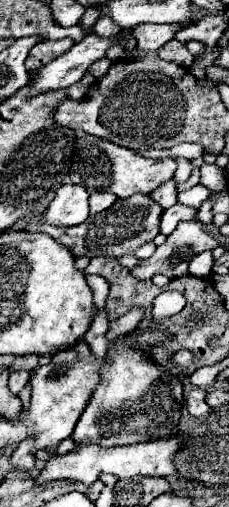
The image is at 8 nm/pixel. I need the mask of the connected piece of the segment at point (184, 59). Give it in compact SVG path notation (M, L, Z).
M169 40L169 42L159 50L159 58L167 60L167 62L175 62L175 64L185 66L185 68L189 68L189 66L193 64L193 60L195 60L195 56L191 56L191 54L187 52L185 44L181 44L181 42L177 42L177 40Z

